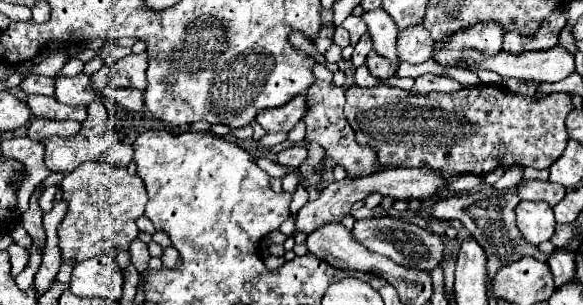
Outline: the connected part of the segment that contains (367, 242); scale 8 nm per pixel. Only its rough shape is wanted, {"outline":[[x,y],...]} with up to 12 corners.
{"outline":[[393,217],[355,221],[351,233],[397,265],[433,271],[441,235]]}

